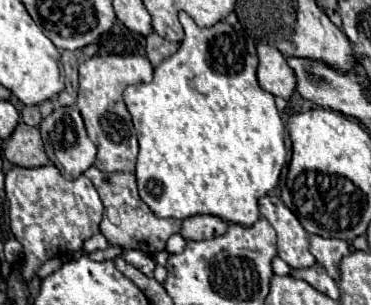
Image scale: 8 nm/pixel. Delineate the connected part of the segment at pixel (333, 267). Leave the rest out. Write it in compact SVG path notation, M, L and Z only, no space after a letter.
M311 235L309 251L317 259L317 263L323 265L335 281L339 281L339 261L351 253L349 243L341 239L325 239L319 235Z

